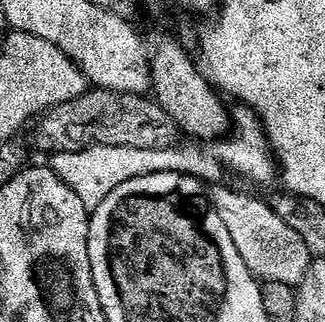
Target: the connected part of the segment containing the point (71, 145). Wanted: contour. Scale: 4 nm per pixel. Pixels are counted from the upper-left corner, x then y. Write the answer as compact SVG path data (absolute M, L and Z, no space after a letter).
M89 89L87 94L66 104L58 104L35 123L36 146L48 156L62 152L82 152L92 146L102 148L166 148L177 145L174 120L162 112L151 97L119 94L113 90Z

